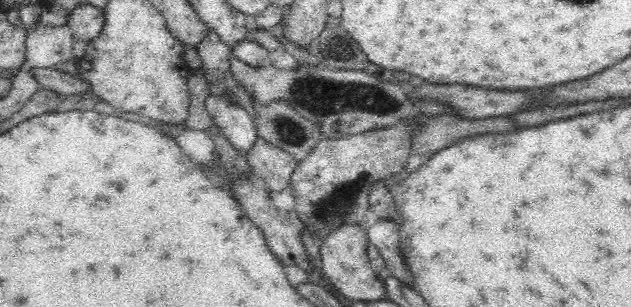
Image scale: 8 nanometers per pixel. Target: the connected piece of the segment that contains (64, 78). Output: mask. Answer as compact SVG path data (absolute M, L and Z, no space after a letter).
M33 67L29 69L29 72L33 75L34 79L39 81L41 88L46 87L56 94L82 94L85 89L91 89L87 81L68 72L60 71L58 68Z

